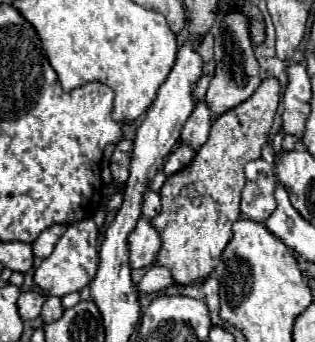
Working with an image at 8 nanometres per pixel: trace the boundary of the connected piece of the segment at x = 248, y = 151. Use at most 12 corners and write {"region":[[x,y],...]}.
{"region":[[278,79],[216,117],[160,189],[156,263],[202,283],[240,219]]}

